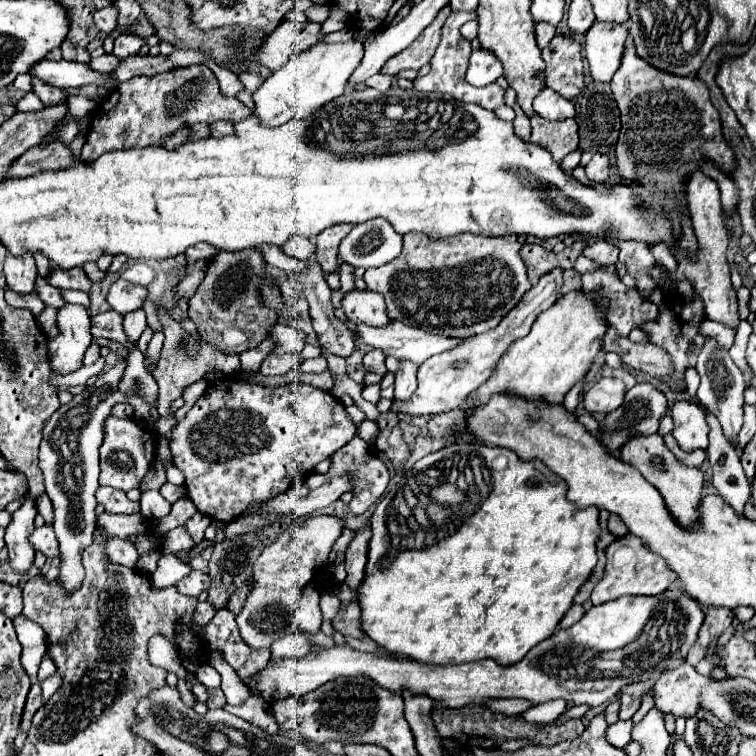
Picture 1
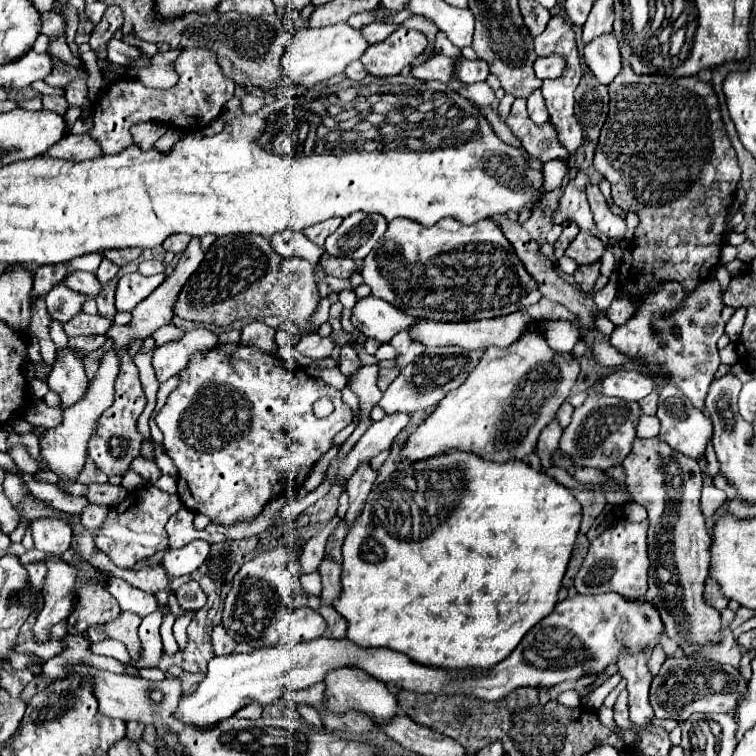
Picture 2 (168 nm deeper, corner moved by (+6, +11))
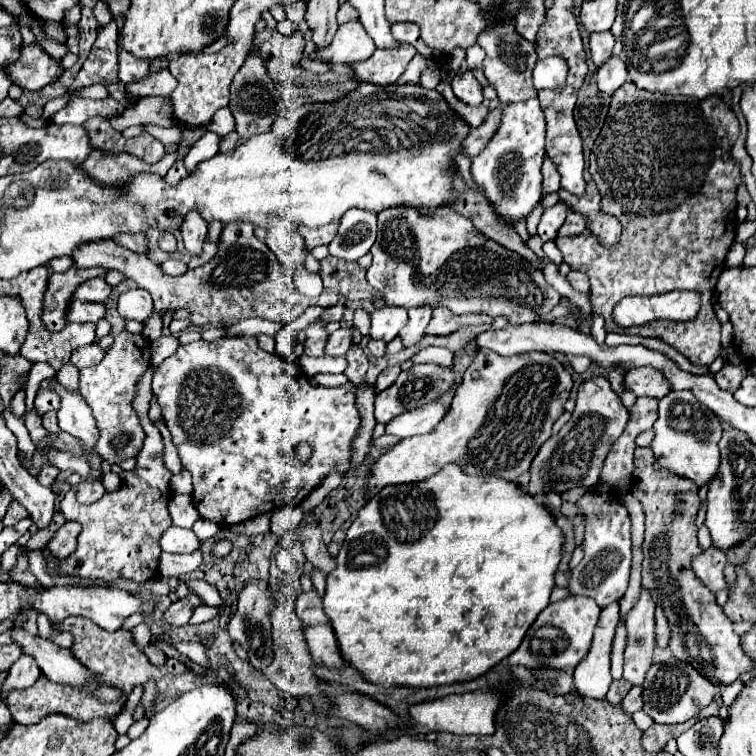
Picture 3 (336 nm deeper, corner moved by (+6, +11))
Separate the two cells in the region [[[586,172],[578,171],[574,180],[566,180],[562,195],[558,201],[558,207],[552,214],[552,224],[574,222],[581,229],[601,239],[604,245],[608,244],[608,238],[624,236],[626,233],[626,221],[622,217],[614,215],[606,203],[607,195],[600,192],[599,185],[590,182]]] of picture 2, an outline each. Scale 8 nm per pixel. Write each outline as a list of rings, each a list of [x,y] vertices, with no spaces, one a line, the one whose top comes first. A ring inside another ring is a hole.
[[[578,171],[574,180],[565,181],[558,207],[552,214],[552,224],[561,225],[561,223],[574,222],[581,232],[590,233],[607,245],[608,237],[597,230],[586,197],[585,186],[589,180],[588,177],[586,172]]]
[[[588,180],[585,193],[597,230],[605,233],[608,238],[624,236],[627,223],[610,211],[606,203],[607,195],[600,192],[599,185],[594,185]]]

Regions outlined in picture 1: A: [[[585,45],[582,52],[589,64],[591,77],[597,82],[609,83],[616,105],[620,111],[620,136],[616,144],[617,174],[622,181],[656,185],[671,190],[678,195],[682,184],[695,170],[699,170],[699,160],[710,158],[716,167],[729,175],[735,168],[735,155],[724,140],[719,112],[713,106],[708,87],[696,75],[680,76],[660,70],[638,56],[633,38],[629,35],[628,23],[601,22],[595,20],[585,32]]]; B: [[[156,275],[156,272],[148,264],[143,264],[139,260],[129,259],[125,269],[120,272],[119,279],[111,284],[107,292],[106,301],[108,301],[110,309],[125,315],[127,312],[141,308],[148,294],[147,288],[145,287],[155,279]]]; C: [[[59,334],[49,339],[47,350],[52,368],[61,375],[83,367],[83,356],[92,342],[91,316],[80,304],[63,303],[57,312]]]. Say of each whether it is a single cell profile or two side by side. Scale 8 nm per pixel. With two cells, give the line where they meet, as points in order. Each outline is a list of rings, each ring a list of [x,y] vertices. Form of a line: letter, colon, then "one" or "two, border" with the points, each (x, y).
A: two, border (629, 35), (624, 42), (619, 66), (610, 82)
B: two, border (120, 275), (132, 284), (139, 284), (144, 287)
C: one

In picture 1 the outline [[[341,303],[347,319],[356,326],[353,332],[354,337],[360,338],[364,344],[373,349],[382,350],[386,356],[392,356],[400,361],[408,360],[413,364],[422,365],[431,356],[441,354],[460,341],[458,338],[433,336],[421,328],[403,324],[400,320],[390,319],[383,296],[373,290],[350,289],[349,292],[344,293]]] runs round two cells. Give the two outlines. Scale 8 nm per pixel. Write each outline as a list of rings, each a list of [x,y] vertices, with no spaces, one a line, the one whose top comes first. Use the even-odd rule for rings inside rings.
[[[350,289],[344,293],[341,303],[347,319],[354,325],[383,326],[390,321],[383,296],[373,290]]]
[[[390,319],[383,326],[370,326],[364,323],[358,323],[355,326],[353,335],[360,338],[364,344],[371,346],[373,349],[382,350],[386,356],[392,356],[400,361],[408,360],[417,365],[422,365],[431,356],[441,354],[441,352],[452,348],[460,341],[458,338],[451,339],[444,336],[433,336],[433,334],[429,334],[429,332],[421,328],[412,327],[394,319]]]

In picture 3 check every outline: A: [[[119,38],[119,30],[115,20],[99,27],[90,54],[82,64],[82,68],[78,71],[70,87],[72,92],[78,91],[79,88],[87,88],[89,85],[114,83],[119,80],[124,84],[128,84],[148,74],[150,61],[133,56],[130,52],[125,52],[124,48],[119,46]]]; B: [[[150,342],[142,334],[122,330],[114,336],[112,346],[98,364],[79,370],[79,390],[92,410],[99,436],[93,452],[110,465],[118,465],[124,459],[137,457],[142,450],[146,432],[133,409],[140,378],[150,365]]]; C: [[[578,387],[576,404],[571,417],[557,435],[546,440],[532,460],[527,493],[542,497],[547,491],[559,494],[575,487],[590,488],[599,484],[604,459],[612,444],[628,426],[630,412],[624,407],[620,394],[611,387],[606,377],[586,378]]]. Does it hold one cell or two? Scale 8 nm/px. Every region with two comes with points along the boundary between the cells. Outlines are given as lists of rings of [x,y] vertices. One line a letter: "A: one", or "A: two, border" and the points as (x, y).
A: two, border (119, 46), (117, 49), (117, 77), (119, 79)
B: one
C: one

